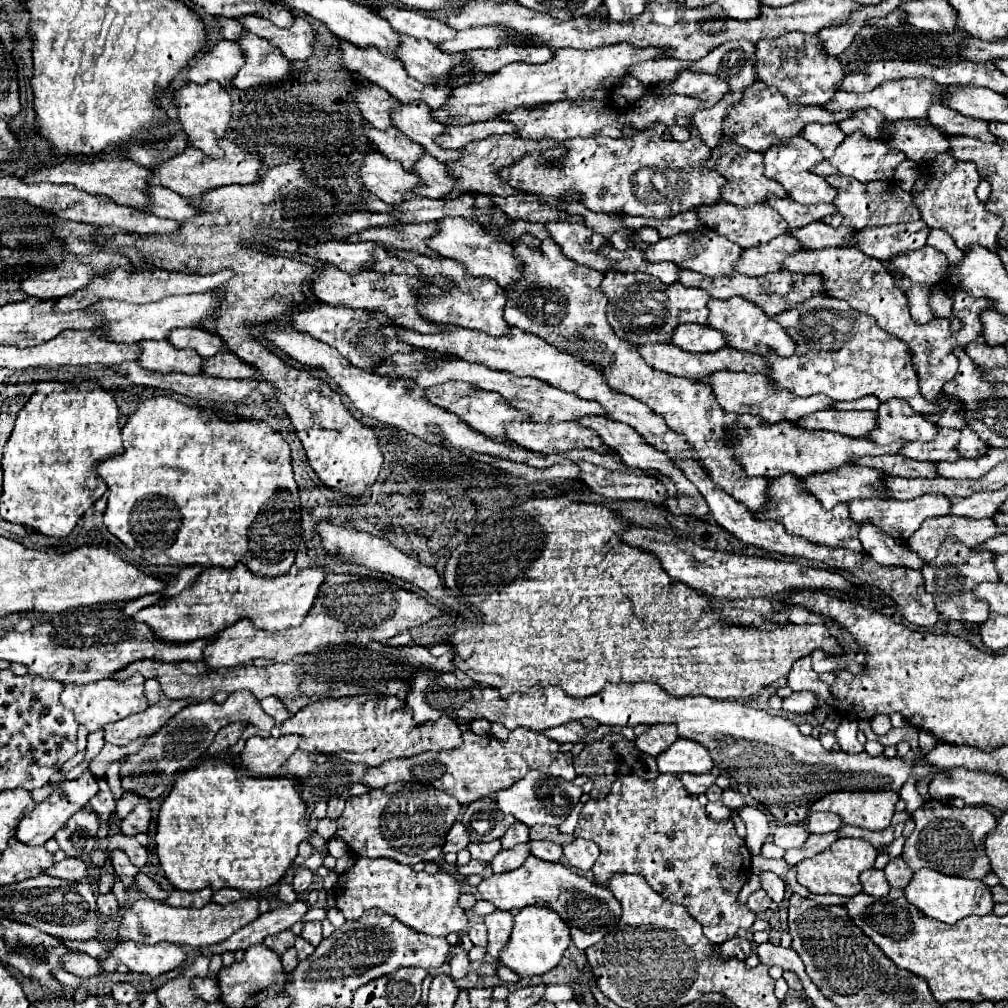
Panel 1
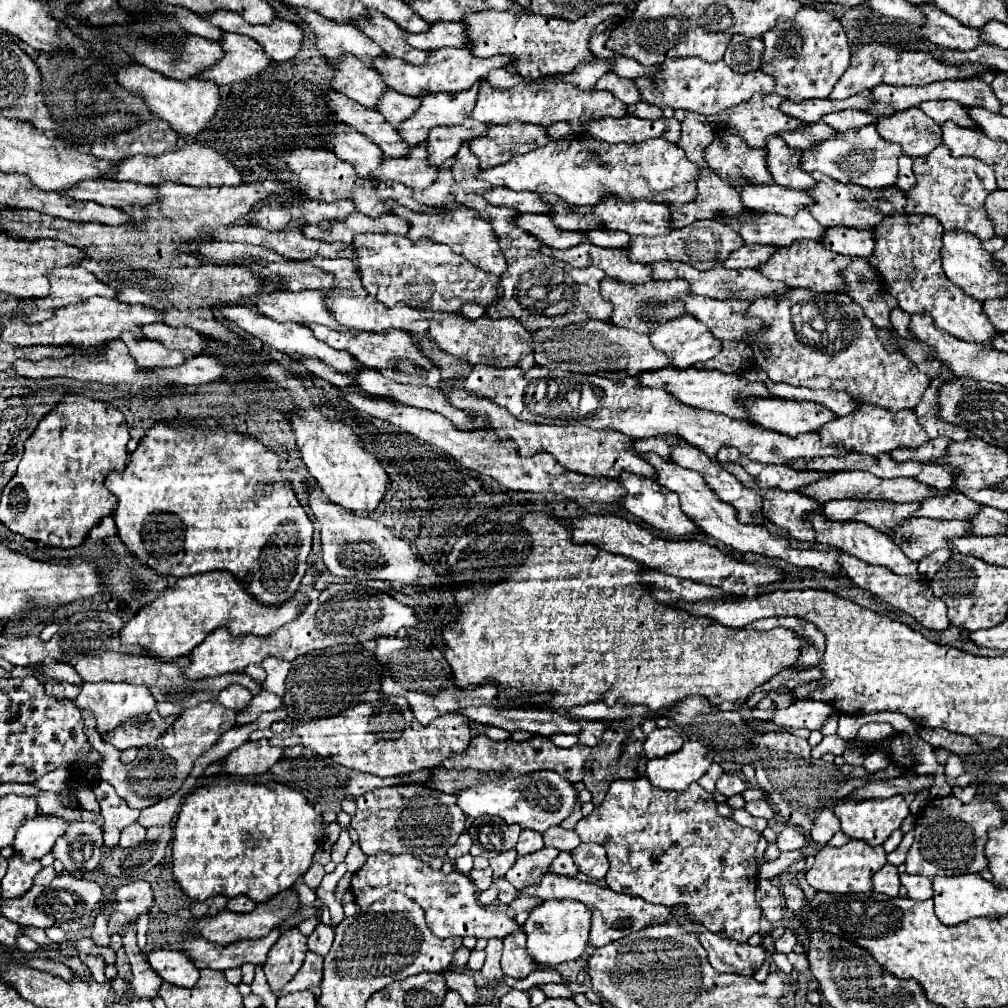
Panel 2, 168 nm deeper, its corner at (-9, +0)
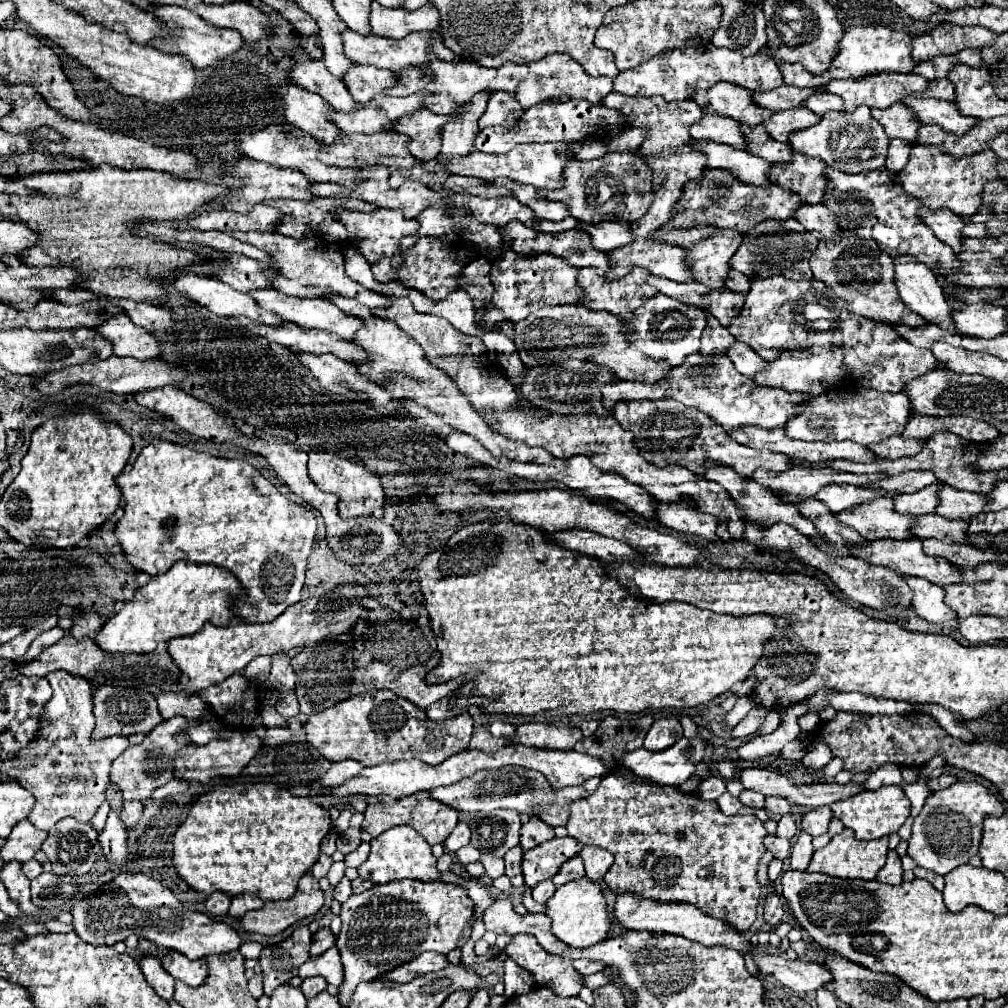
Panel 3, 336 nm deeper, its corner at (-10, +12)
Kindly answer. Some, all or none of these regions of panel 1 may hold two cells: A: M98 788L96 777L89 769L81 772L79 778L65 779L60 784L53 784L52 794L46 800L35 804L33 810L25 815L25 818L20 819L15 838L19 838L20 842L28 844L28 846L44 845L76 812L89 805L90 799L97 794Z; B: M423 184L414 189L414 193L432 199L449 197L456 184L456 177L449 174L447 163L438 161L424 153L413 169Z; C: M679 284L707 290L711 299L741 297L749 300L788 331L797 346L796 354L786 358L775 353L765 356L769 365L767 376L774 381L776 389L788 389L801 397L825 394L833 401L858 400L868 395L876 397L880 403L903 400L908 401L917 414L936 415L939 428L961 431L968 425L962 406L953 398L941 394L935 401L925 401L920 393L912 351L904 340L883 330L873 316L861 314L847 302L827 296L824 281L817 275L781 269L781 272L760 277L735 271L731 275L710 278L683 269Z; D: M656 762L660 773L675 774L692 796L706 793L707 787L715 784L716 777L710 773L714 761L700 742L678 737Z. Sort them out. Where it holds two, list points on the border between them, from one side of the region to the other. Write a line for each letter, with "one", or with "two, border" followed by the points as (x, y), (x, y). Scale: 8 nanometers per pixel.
A: one
B: one
C: two, border (825, 294), (814, 294), (798, 305), (772, 316)
D: two, border (709, 773), (679, 772), (675, 775)

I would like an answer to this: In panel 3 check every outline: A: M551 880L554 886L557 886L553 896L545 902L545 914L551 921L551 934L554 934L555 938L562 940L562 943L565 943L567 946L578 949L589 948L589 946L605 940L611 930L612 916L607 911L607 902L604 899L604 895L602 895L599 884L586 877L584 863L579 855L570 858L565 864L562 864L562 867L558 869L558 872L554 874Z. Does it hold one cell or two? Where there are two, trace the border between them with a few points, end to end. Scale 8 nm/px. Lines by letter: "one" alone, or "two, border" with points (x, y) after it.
A: two, border (585, 877), (572, 879), (557, 886)

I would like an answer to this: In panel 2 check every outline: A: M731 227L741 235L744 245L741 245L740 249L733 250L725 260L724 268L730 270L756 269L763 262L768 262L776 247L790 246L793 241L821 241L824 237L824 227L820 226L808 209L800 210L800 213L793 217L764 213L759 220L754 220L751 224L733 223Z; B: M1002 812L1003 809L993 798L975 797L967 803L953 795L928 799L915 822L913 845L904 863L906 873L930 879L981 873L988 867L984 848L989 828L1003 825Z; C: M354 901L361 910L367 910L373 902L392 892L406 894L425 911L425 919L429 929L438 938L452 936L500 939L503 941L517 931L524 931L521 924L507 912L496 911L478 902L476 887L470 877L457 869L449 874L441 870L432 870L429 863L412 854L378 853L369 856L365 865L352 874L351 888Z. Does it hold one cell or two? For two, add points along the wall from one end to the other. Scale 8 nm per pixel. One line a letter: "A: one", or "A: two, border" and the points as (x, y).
A: two, border (744, 244), (760, 243), (775, 247)
B: one
C: one

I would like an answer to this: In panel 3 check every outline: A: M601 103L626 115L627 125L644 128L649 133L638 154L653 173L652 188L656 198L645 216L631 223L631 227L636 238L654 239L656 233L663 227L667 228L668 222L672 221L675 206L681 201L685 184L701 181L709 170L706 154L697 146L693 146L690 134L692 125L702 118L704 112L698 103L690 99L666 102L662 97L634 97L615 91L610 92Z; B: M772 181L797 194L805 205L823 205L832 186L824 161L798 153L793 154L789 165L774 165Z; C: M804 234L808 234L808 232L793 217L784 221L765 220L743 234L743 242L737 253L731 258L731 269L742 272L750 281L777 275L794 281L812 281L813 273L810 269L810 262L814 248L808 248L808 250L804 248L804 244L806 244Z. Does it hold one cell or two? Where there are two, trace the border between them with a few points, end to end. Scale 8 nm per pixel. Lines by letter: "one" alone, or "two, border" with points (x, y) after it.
A: one
B: one
C: one

